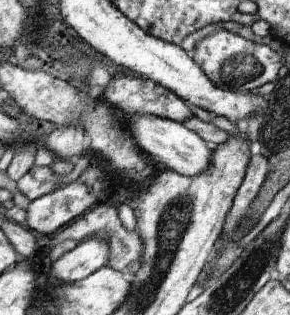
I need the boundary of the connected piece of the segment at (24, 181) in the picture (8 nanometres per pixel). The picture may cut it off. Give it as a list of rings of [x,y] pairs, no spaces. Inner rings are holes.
[[[34,165],[18,179],[17,188],[22,195],[34,201],[60,188],[59,183],[64,175],[52,170],[50,166]]]

